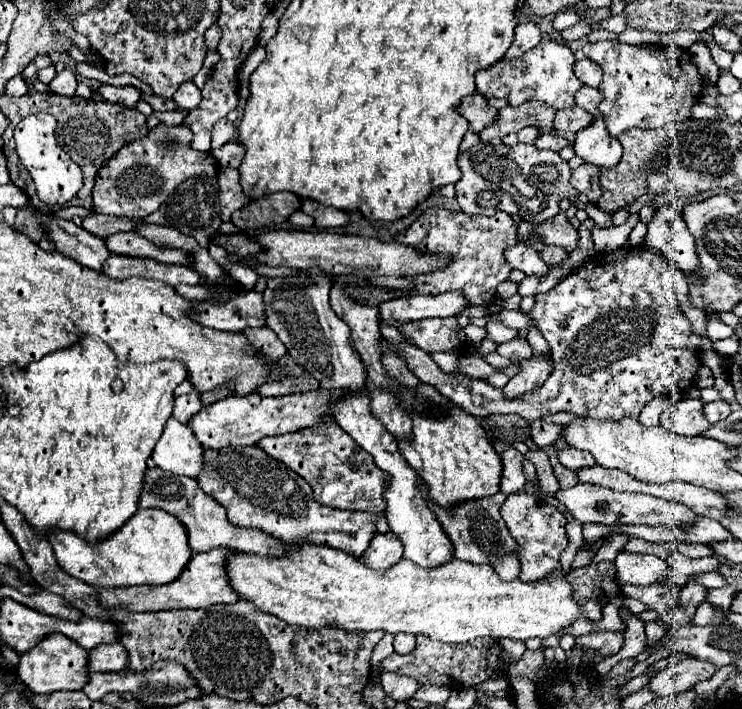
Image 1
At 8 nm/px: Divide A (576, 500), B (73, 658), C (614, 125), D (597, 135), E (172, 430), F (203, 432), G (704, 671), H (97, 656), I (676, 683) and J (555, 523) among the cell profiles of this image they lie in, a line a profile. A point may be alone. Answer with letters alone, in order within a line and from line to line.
A
B
C
D
E
F
G I
H
J

